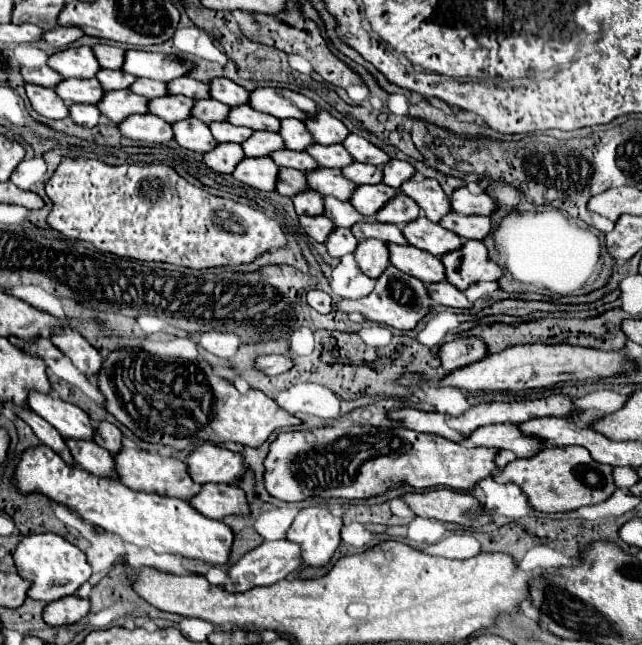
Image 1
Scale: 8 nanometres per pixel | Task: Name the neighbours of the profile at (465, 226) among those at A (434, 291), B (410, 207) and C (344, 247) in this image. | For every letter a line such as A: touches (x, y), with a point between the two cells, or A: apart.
A: apart
B: apart
C: apart

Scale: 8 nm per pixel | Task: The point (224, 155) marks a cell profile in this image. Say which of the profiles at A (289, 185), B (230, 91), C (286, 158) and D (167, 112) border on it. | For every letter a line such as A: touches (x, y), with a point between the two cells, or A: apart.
A: apart
B: apart
C: apart
D: apart

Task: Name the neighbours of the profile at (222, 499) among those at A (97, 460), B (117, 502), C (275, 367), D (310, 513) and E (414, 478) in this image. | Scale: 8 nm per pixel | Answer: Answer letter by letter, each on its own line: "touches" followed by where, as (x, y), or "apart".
A: apart
B: touches (202, 513)
C: apart
D: apart
E: apart

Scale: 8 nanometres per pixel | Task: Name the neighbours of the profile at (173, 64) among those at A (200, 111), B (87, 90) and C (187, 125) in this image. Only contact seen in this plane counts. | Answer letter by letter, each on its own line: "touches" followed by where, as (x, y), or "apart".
A: apart
B: apart
C: apart

